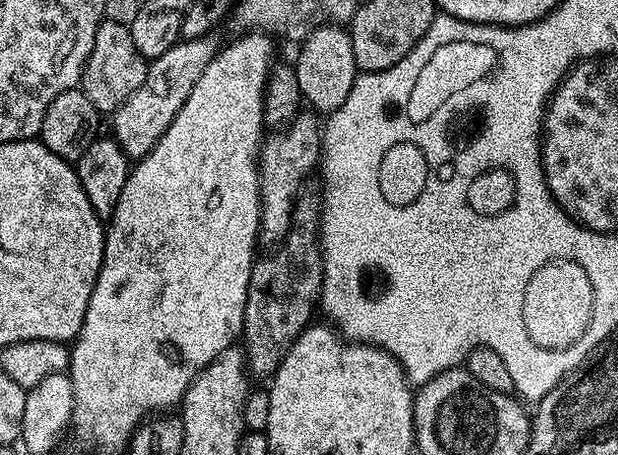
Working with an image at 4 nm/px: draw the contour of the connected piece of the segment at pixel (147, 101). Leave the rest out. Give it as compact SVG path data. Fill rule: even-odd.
M210 33L205 38L181 40L166 52L162 52L162 56L149 61L142 88L138 88L138 92L131 94L110 118L111 137L116 139L116 143L121 146L129 160L144 158L154 148L154 144L162 140L174 116L178 116L182 104L186 104L186 96L194 92L194 84L198 84L198 76L202 76L202 72L206 72L206 64L214 60L218 49L216 37L215 33Z

